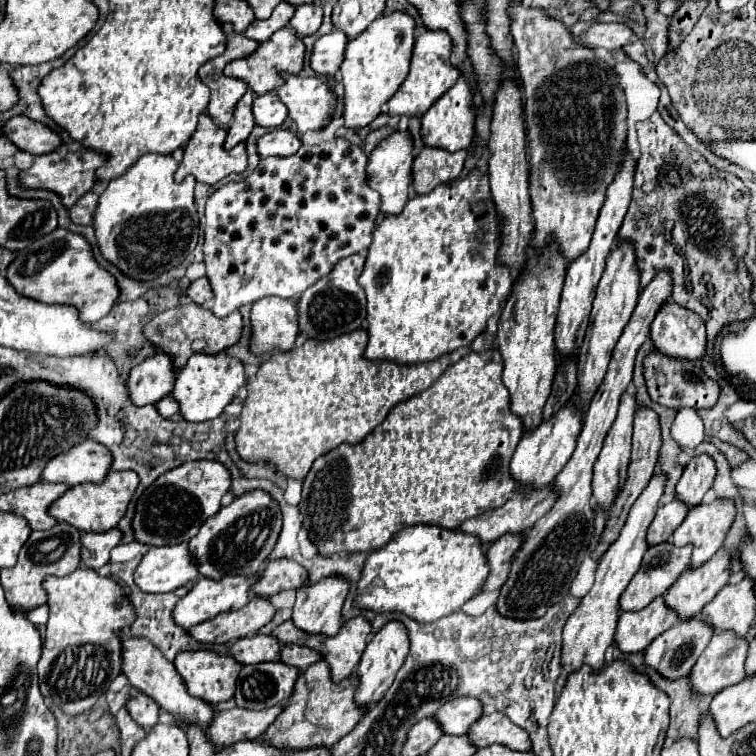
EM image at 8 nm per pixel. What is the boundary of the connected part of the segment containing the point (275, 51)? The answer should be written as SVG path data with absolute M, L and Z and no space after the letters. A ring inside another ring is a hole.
M284 27L284 29L276 31L266 43L260 43L258 49L252 55L236 59L236 61L230 61L224 67L224 75L240 79L256 95L264 95L264 93L268 93L272 89L278 89L282 85L282 77L280 77L282 71L286 71L290 75L298 75L302 71L302 67L304 67L304 43L302 43L302 39L296 37L294 29Z

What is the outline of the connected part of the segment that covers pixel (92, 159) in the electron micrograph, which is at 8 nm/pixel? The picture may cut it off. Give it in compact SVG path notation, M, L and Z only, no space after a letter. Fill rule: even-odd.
M52 151L46 155L40 155L34 159L32 167L22 171L18 175L18 183L26 189L48 189L54 191L56 195L60 195L64 207L72 207L78 197L82 197L84 193L88 193L94 185L96 185L96 169L102 167L106 163L106 157L96 153L96 151L82 151L82 153L70 153L64 161L60 161L60 153Z

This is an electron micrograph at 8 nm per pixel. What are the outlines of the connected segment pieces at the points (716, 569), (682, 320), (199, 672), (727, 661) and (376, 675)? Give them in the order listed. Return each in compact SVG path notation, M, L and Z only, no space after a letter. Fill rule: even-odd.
M720 549L710 561L698 569L690 569L666 593L664 603L678 615L680 621L692 619L700 609L728 583L730 555Z
M670 301L656 313L650 339L668 357L700 359L706 351L706 325L698 313Z
M182 651L178 653L174 661L176 671L182 675L186 685L186 691L192 697L198 697L202 701L208 701L208 705L216 707L234 696L236 681L242 669L242 664L236 661L231 655L220 655L212 651ZM196 669L196 671L194 671Z
M716 633L690 671L690 687L696 695L716 695L744 679L748 641L734 633Z
M390 621L386 623L368 643L362 659L360 659L360 665L358 665L358 671L356 671L356 677L358 677L358 689L354 693L354 701L358 703L358 707L362 707L364 711L368 711L372 705L376 705L378 701L382 701L382 695L386 695L386 691L390 689L398 669L402 667L406 655L408 655L408 635L406 635L406 629L398 623L398 621Z

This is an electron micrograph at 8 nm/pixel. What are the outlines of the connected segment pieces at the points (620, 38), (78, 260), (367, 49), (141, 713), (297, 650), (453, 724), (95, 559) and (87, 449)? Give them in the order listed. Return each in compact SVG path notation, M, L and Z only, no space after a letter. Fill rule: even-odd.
M594 23L582 39L578 39L580 45L590 47L604 47L608 51L616 51L624 47L634 33L624 23Z
M56 229L54 233L34 241L26 253L18 251L16 259L6 269L6 279L22 297L78 307L86 325L102 319L116 305L120 295L114 277L94 261L88 241L66 229Z
M406 13L378 17L356 39L348 41L344 61L340 65L344 85L344 127L362 129L370 125L382 111L382 105L398 91L410 69L414 47L414 19Z
M144 693L130 697L126 701L126 709L128 709L130 717L144 729L152 729L158 721L158 713L160 713L160 707L156 705L156 701L146 697Z
M282 645L280 661L292 667L298 667L298 669L306 669L308 665L320 661L320 655L302 645Z
M456 697L442 705L442 709L438 709L438 713L434 713L434 719L446 735L464 735L470 725L480 719L480 715L480 701L472 697Z
M114 527L102 533L82 531L82 565L88 569L98 569L108 563L110 551L120 543L122 533Z
M82 441L82 445L74 445L66 453L52 457L40 481L48 483L64 483L64 485L80 485L80 483L98 483L106 477L110 469L110 451L94 441Z

